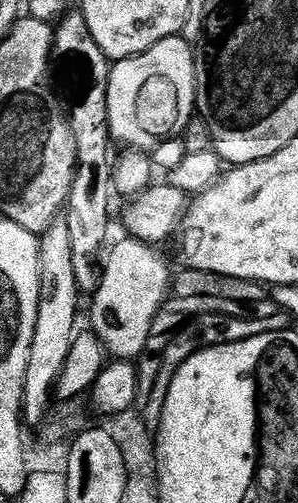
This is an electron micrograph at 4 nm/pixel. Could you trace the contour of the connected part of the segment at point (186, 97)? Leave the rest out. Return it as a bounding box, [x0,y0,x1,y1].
[107,35,195,151]

